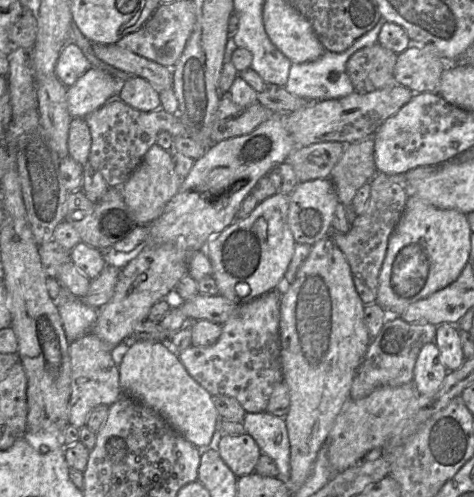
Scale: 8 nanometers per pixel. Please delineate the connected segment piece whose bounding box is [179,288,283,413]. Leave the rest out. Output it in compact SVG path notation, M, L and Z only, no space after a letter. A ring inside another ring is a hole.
M279 288L239 305L235 313L222 324L222 334L211 346L190 346L179 353L179 358L189 375L205 388L211 396L235 398L247 413L266 411L275 386L283 381L280 344L280 310L282 293Z

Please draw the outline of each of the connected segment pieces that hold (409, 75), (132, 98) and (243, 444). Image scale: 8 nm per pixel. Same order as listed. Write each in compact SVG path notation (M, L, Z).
M411 44L404 52L398 54L394 67L394 78L398 84L414 93L437 92L442 72L450 64L452 63L447 63L433 45Z
M127 76L117 97L140 111L153 111L161 106L159 92L147 80L137 76Z
M247 433L219 435L214 447L238 478L253 473L262 454L257 442Z

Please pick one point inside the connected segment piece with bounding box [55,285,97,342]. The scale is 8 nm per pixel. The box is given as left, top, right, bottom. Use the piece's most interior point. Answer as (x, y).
(78, 318)

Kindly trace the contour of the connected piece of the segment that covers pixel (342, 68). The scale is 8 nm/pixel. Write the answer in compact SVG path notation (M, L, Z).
M381 17L375 27L358 38L348 49L336 53L325 50L316 60L305 63L292 63L285 90L295 96L307 98L314 101L338 99L352 94L355 88L347 74L346 63L349 58L358 50L374 45L378 42L379 33L386 23Z

